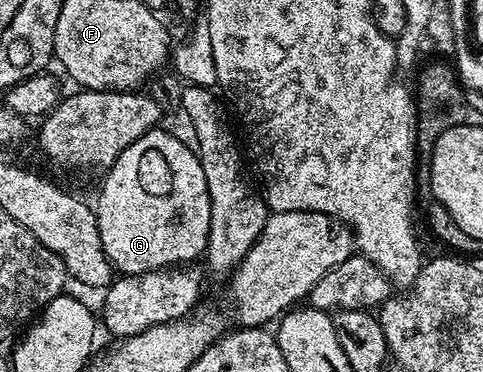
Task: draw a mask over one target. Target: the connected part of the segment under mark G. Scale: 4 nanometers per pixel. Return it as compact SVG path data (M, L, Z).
M163 127L151 128L130 146L107 169L100 197L94 200L100 245L117 273L140 276L144 272L157 272L160 268L188 266L205 255L210 234L210 194L206 174L202 174L200 157L176 136L163 132Z

